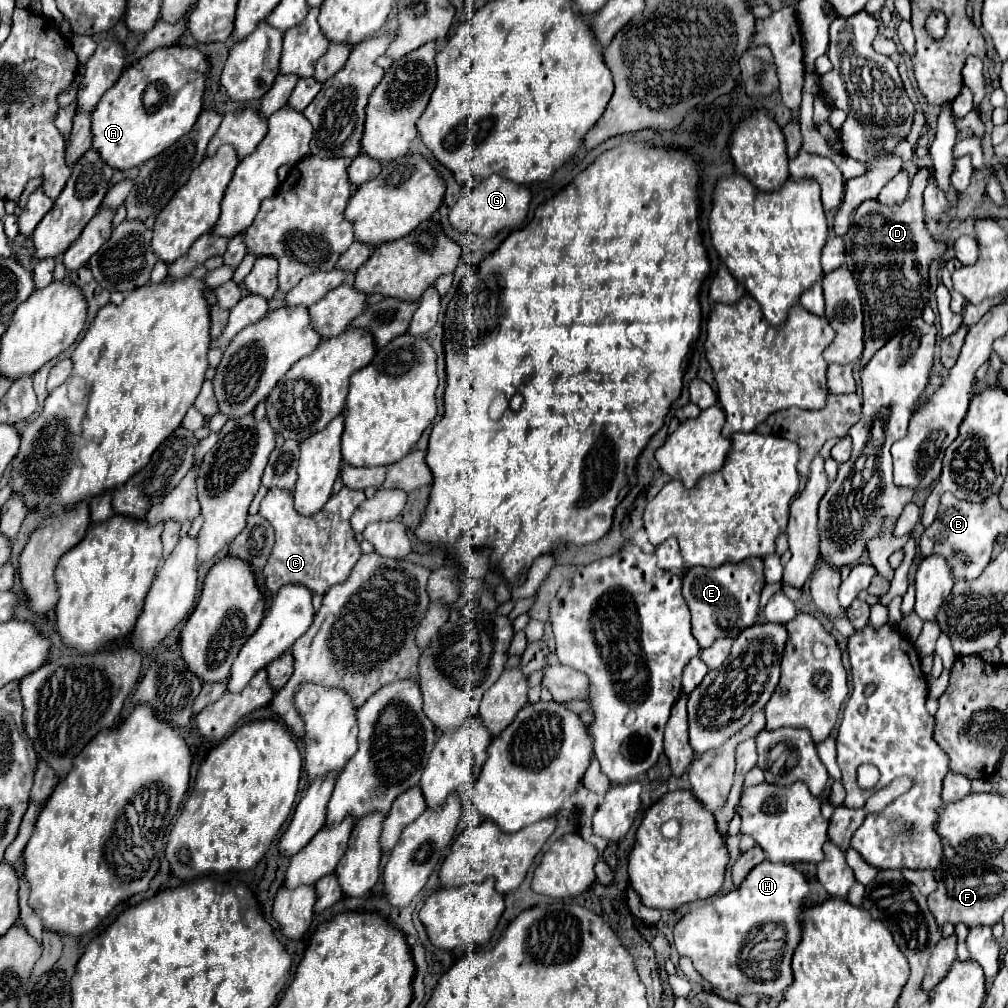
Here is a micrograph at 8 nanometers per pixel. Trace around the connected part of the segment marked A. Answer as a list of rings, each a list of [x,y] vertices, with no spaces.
[[[164,46],[128,66],[92,112],[92,148],[114,170],[130,170],[190,132],[200,110],[208,60],[196,48]]]

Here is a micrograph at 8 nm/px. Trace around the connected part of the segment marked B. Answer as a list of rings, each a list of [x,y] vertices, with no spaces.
[[[944,492],[936,520],[920,538],[920,552],[924,556],[942,554],[954,570],[954,580],[974,580],[988,566],[998,534],[1006,534],[1006,510],[1000,506],[998,496],[990,496],[982,504],[972,504]]]

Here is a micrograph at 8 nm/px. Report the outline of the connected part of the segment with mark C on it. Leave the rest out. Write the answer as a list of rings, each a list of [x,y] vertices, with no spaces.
[[[344,486],[324,504],[320,512],[302,516],[294,510],[290,492],[280,488],[268,490],[264,500],[260,502],[260,514],[274,528],[274,548],[268,564],[264,566],[266,590],[270,592],[270,596],[276,596],[276,592],[284,584],[302,584],[310,588],[312,594],[322,596],[326,594],[326,590],[342,584],[350,576],[350,570],[362,554],[360,544],[354,540],[354,532],[350,528],[350,516],[354,512],[354,506],[358,506],[362,500],[366,500],[362,490],[350,490]]]

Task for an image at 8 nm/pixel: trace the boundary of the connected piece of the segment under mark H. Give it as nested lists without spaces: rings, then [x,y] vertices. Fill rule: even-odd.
[[[764,860],[732,892],[692,908],[674,928],[674,946],[692,958],[696,972],[720,998],[736,1000],[740,994],[784,994],[792,982],[790,960],[800,942],[800,916],[808,884],[790,864]]]

